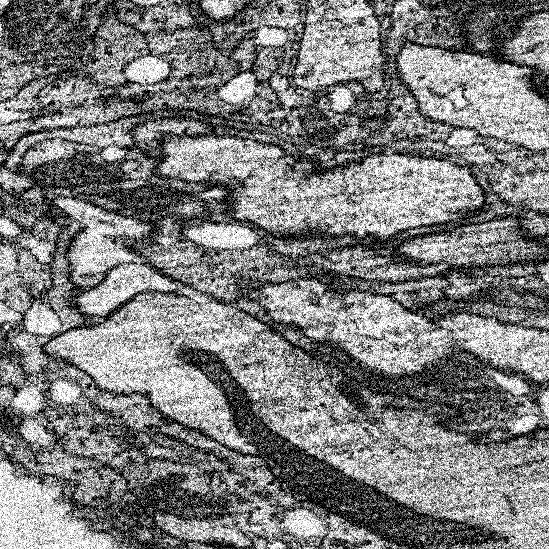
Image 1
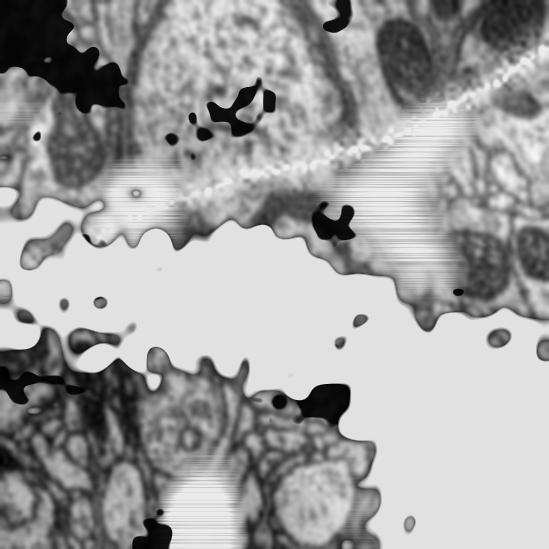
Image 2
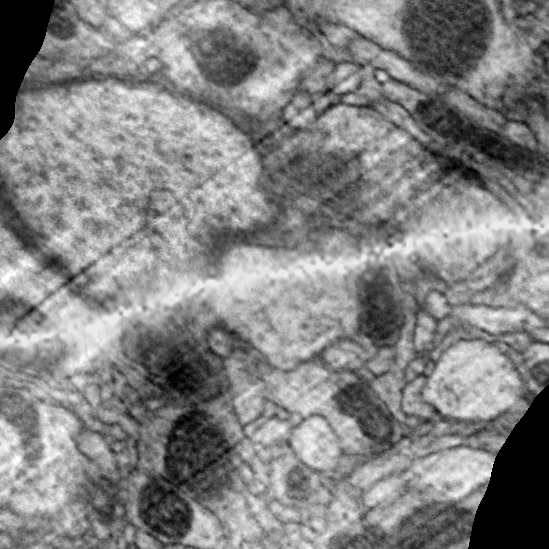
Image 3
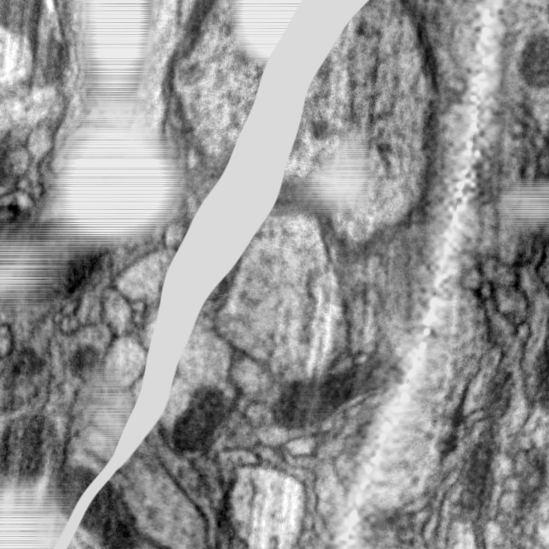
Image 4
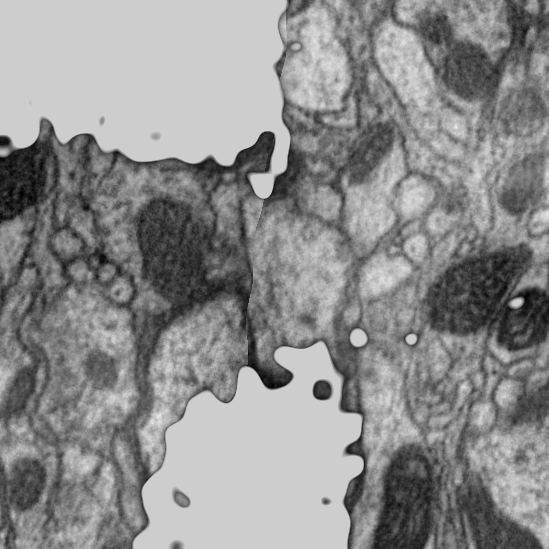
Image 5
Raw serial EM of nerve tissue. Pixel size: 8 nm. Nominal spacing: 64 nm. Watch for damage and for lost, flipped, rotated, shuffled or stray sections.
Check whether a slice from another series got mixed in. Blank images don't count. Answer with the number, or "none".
1

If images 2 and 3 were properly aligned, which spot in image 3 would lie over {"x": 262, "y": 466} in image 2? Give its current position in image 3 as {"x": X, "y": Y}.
{"x": 457, "y": 320}

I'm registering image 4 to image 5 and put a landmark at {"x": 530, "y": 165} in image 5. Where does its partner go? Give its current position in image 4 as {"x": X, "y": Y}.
{"x": 15, "y": 398}

